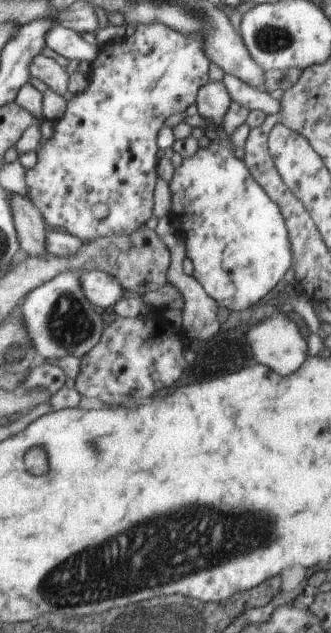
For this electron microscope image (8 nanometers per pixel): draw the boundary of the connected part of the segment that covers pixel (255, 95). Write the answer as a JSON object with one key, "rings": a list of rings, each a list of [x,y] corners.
{"rings":[[[223,74],[222,86],[228,91],[232,102],[240,104],[250,110],[262,110],[264,114],[276,114],[280,110],[280,102],[270,98],[270,94],[257,88],[252,88],[244,82],[240,82],[233,76]]]}

